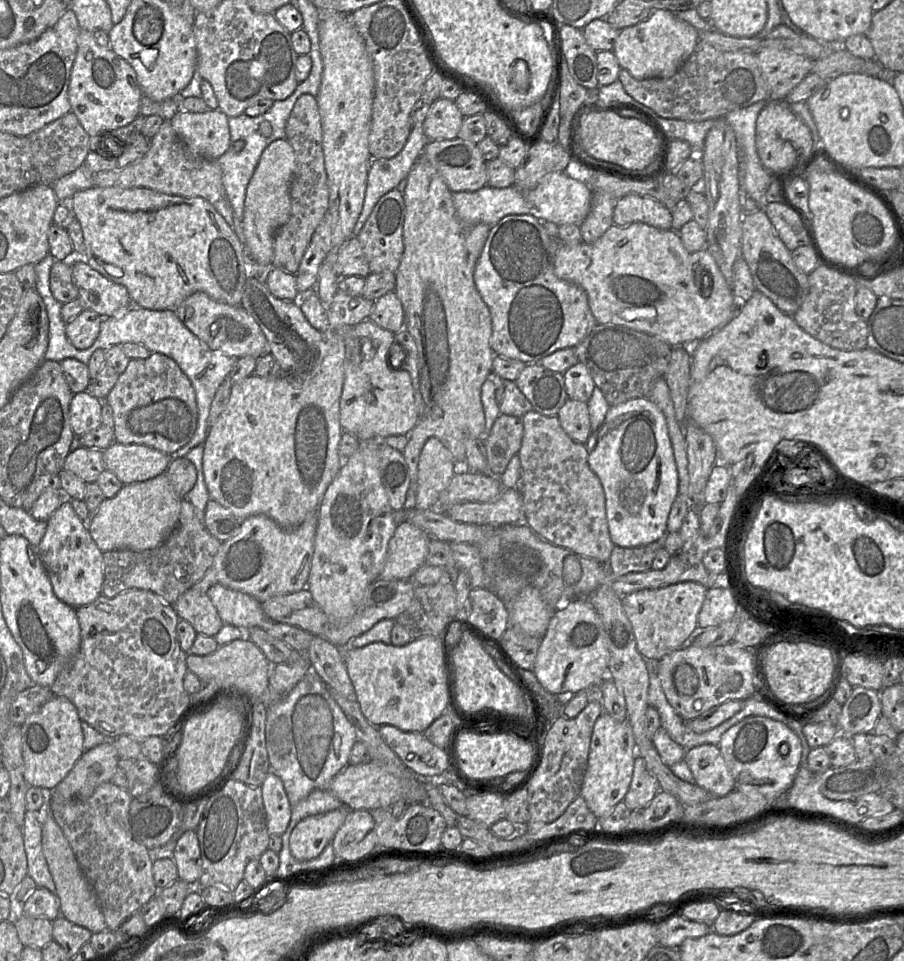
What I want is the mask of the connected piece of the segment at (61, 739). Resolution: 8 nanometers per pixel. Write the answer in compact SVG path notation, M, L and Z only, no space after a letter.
M55 695L42 708L30 715L21 725L24 778L30 786L52 790L70 772L84 753L84 735L76 706L66 697Z

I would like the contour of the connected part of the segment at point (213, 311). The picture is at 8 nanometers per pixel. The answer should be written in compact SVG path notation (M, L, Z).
M203 292L188 296L176 309L175 313L182 323L211 350L234 357L235 359L251 356L256 359L268 352L267 340L253 317L240 305L229 305L210 298Z

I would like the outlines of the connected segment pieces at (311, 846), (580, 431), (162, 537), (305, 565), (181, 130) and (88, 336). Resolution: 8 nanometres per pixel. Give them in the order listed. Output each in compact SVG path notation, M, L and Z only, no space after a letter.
M346 806L301 820L290 835L290 851L300 862L317 858L331 842L351 810Z
M567 399L556 416L562 429L572 440L586 444L591 434L587 403Z
M164 472L143 482L124 485L115 496L105 498L91 515L87 528L102 553L119 549L154 549L161 545L177 526L182 499Z
M318 510L309 514L301 525L292 530L281 528L265 515L247 517L242 521L239 533L222 542L204 577L190 589L205 594L211 586L221 584L262 603L274 596L306 588L314 554L317 524Z
M180 109L170 120L178 138L196 155L217 161L231 147L229 117L219 109L191 113Z
M84 309L66 323L66 336L75 348L79 350L88 349L98 337L102 321L103 318L96 312Z

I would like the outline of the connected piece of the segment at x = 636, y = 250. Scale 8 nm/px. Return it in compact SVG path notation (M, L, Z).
M645 223L612 225L591 244L561 244L554 259L554 273L580 286L587 294L597 324L614 324L662 339L671 346L692 346L726 325L739 307L731 287L706 250L688 252L674 230L662 230Z

